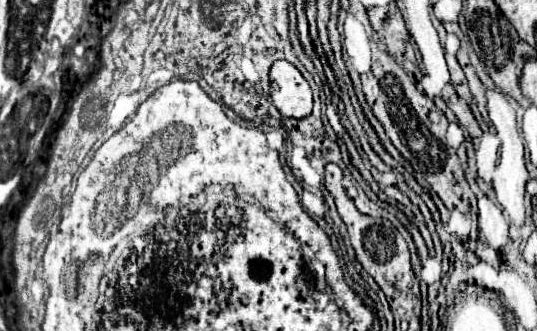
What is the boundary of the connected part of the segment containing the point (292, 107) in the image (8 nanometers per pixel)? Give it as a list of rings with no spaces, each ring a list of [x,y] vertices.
[[[277,60],[271,66],[271,98],[283,118],[301,120],[309,116],[313,108],[311,86],[301,72],[285,60]]]

